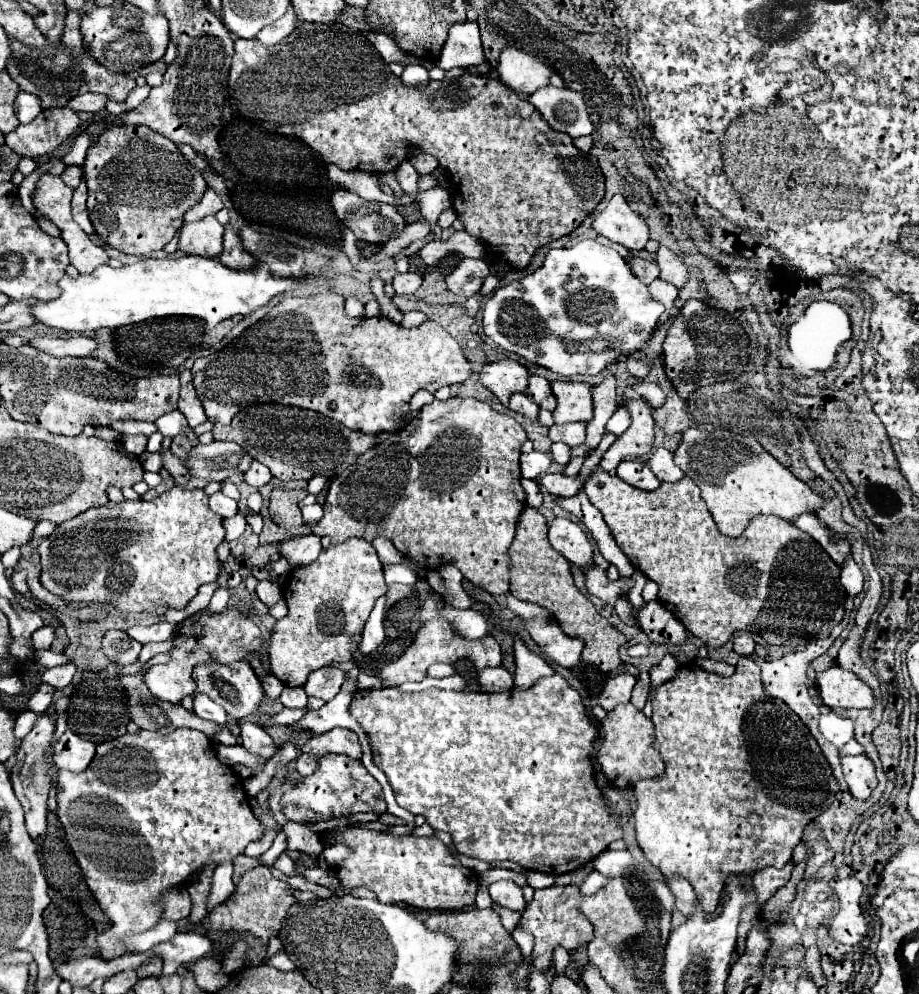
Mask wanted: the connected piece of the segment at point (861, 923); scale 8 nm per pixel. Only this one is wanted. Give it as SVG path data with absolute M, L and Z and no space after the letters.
M854 876L836 882L836 894L840 900L840 910L832 918L830 936L844 944L858 944L868 936L868 920L860 910L860 896L864 886Z

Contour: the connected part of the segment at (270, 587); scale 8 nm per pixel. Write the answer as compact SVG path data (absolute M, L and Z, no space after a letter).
M260 582L258 588L256 588L256 594L258 594L258 598L266 606L272 606L272 604L276 604L282 598L280 596L280 586L278 584L272 584L272 582Z

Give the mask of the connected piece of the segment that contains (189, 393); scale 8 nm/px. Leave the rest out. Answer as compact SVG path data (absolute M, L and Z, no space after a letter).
M184 370L180 374L180 400L178 400L178 410L186 416L190 428L196 428L198 424L204 424L208 420L204 416L204 408L202 408L198 396L196 396L190 370Z

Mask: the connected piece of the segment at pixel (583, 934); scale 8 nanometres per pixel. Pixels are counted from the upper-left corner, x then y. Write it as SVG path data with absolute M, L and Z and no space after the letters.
M550 886L544 890L534 890L532 902L522 912L520 928L534 936L532 960L534 960L534 968L540 972L546 972L552 966L554 950L558 946L572 952L594 938L594 928L588 920L584 920L584 914L580 910L578 886Z

